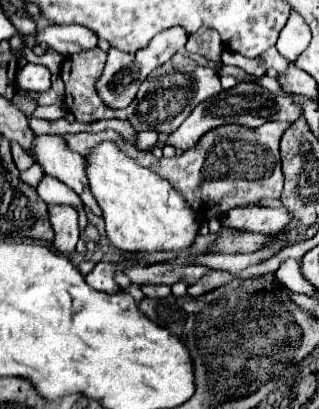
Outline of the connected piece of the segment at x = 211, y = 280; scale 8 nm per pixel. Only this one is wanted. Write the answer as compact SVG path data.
M210 269L210 273L206 273L198 283L188 287L188 295L202 295L218 285L226 285L234 279L234 275L230 275L228 271L220 271L220 269Z

